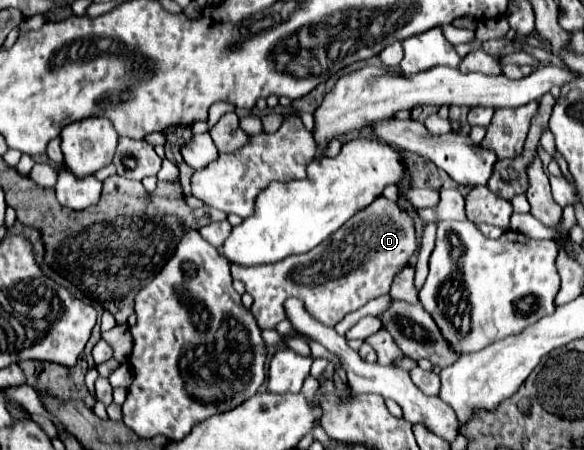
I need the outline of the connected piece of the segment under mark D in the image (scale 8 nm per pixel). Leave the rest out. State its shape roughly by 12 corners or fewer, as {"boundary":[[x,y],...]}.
{"boundary":[[379,196],[315,250],[231,264],[259,328],[335,326],[389,294],[417,238]]}

